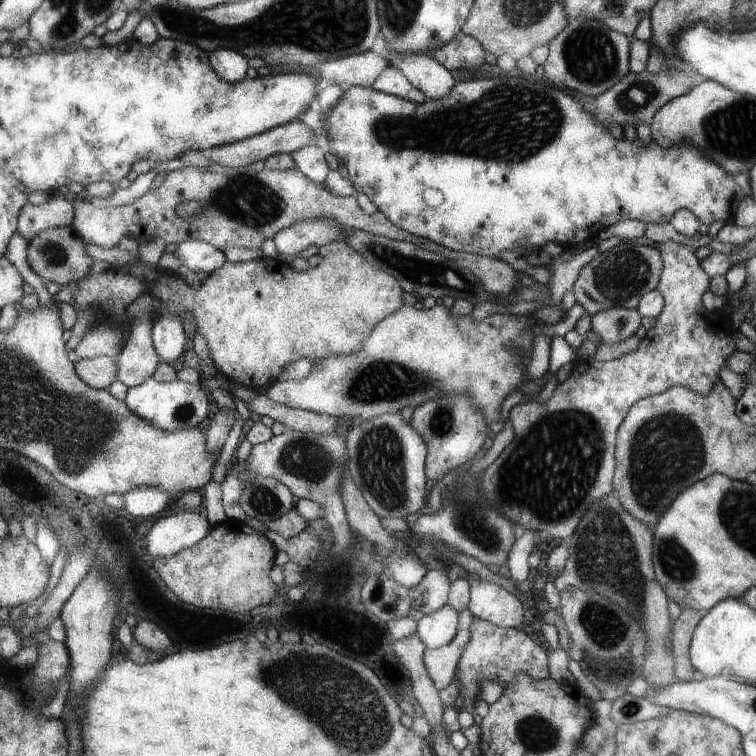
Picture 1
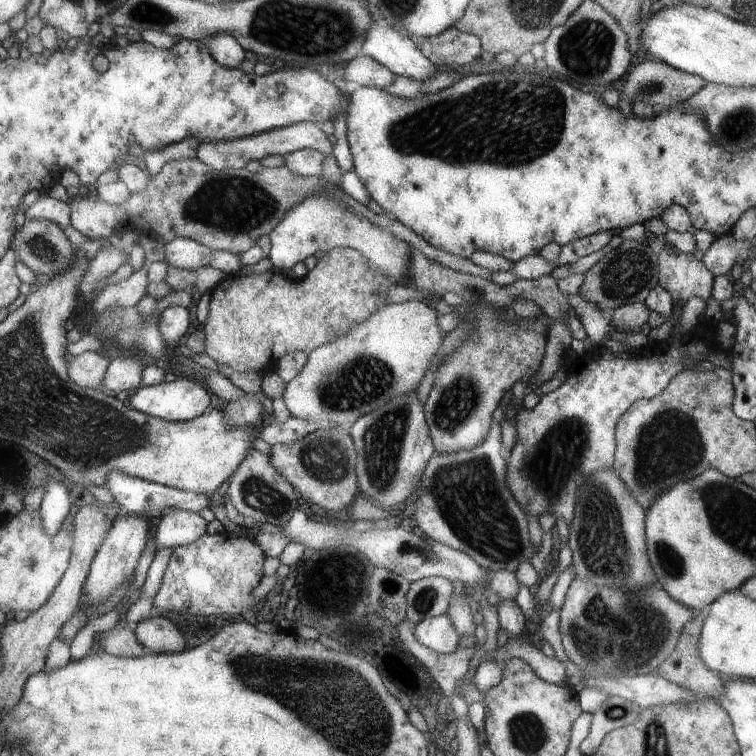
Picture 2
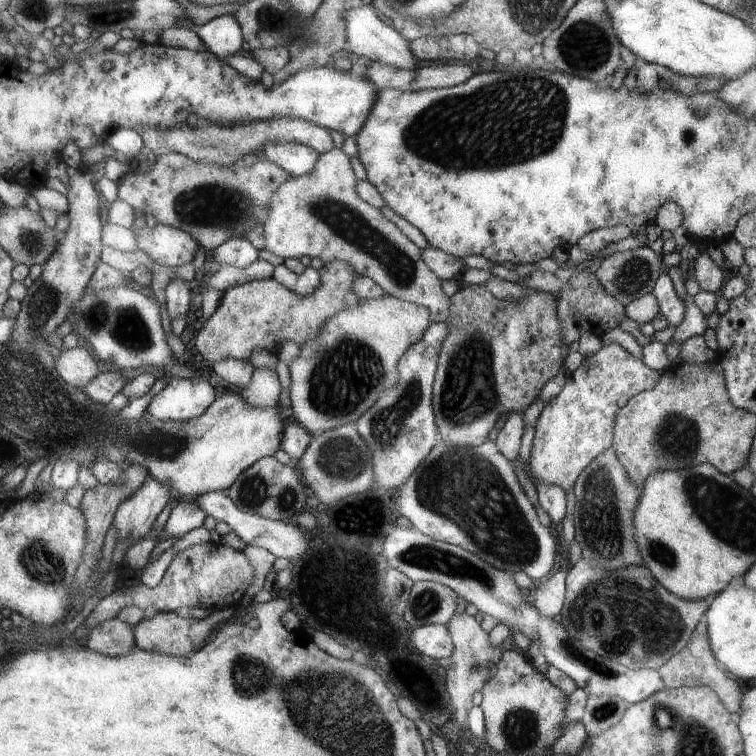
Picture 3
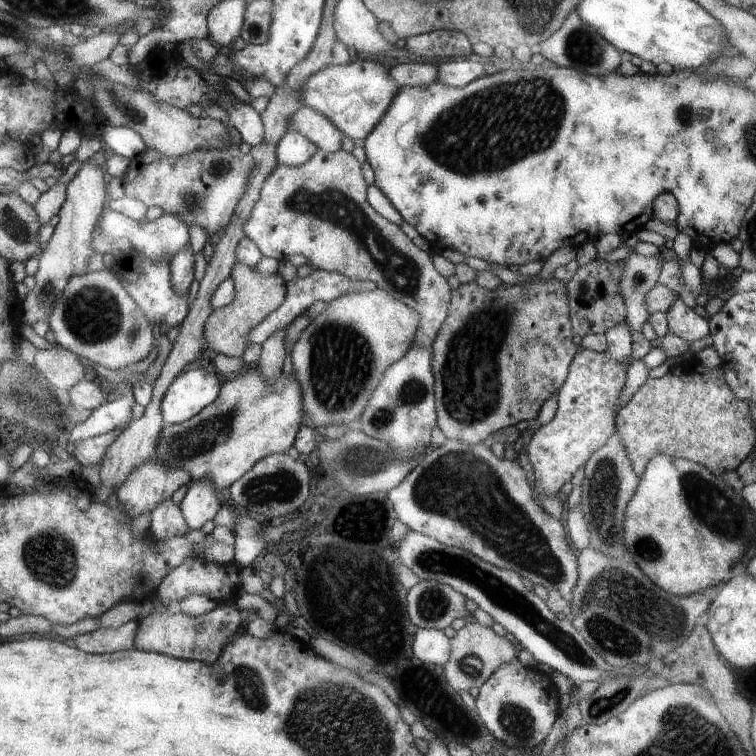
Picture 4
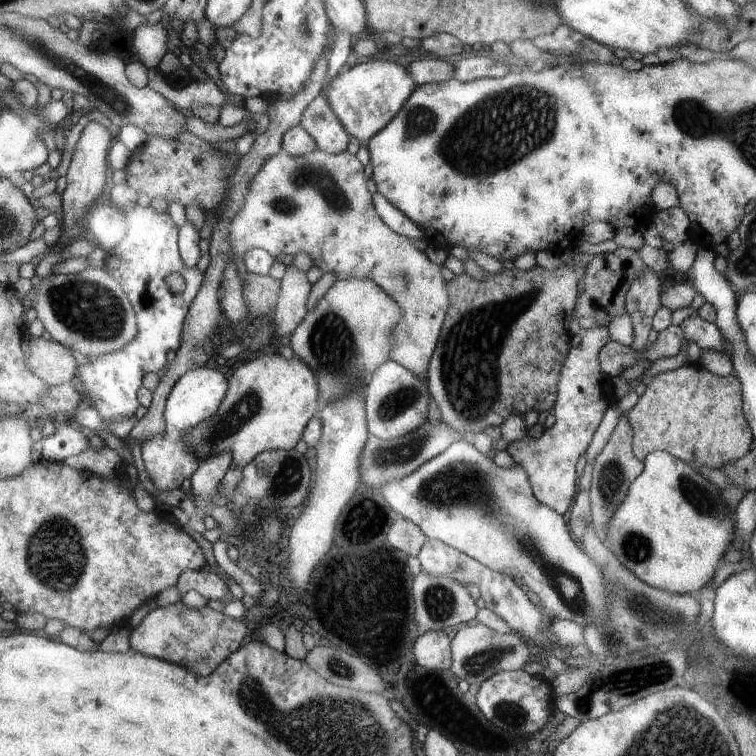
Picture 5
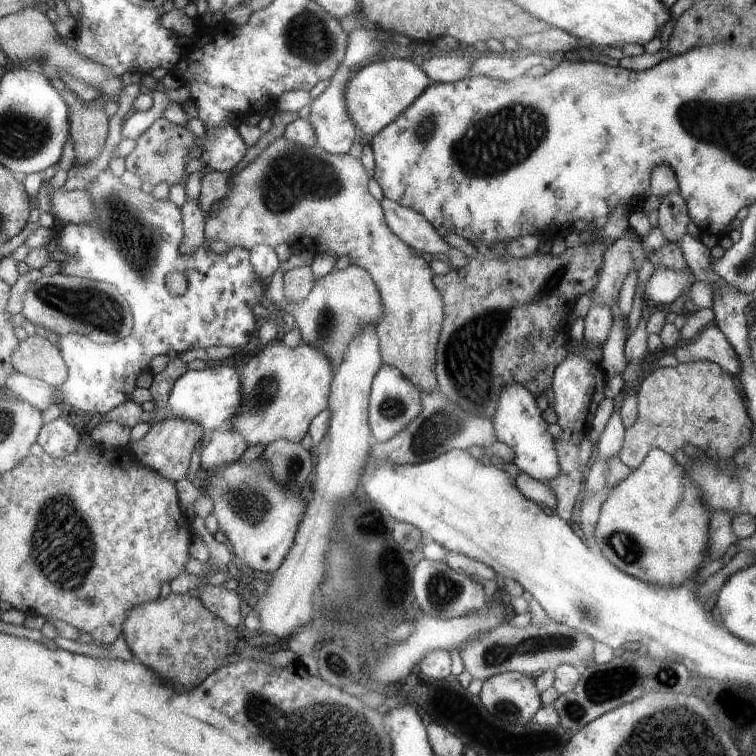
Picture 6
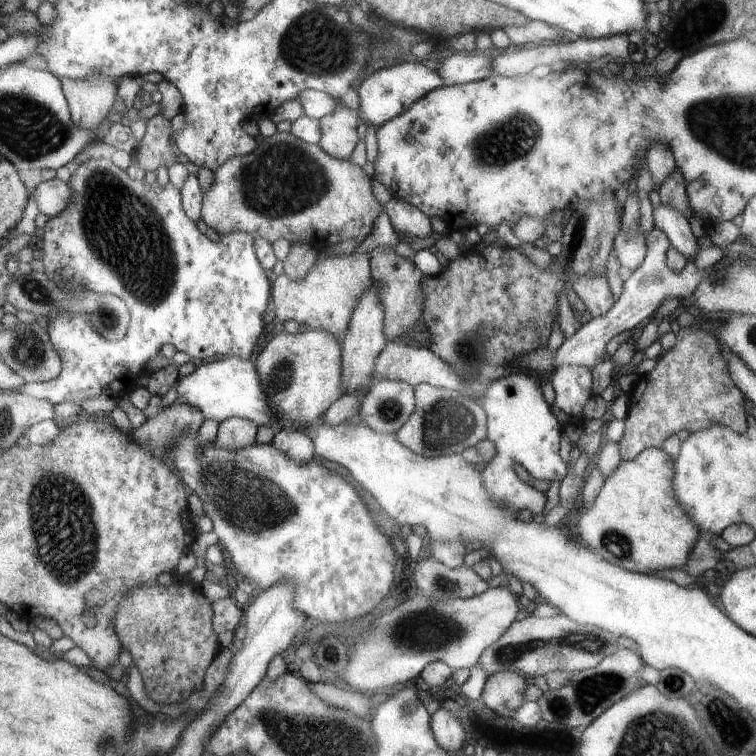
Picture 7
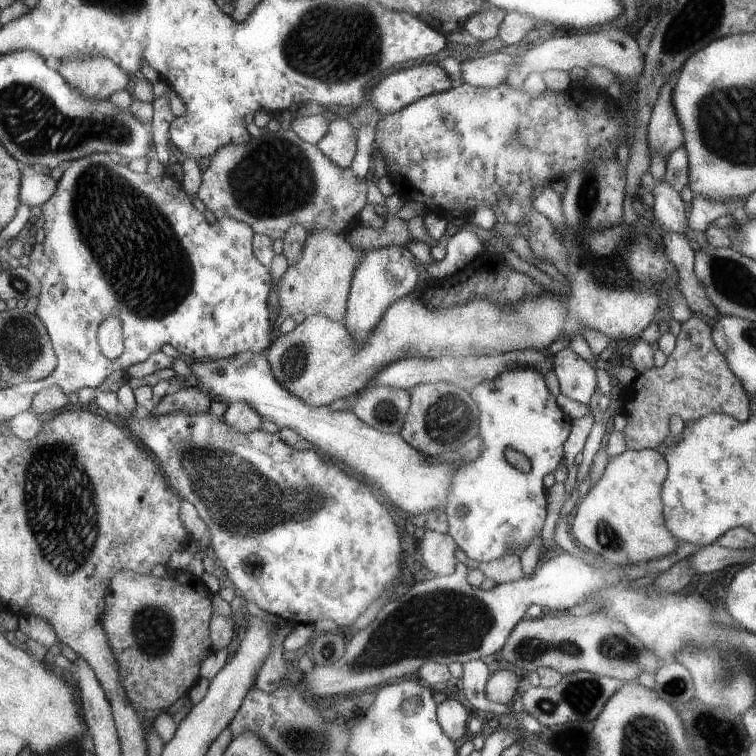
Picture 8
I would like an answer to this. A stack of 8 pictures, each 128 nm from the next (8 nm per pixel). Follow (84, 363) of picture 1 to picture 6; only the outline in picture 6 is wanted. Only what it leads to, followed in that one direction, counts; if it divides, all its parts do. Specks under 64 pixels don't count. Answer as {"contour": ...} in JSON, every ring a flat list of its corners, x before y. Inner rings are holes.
{"contour":[[27,336,14,351,11,361,17,372,49,385,64,384,68,378,66,358,58,344,53,344,49,338]]}

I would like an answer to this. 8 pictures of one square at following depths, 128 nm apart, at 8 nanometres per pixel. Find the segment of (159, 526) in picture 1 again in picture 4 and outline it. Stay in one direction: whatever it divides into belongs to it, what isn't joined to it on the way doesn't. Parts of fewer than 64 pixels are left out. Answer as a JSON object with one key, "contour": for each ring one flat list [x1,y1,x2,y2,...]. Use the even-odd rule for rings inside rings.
{"contour":[[191,480,177,506,187,528,193,530,203,526,207,520,213,520,213,516,222,507,223,500,224,495,209,480]]}

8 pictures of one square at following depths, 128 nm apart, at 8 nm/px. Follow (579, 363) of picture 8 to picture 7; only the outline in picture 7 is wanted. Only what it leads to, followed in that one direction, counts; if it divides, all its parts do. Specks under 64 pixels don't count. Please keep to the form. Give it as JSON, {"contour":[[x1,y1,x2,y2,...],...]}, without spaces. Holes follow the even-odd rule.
{"contour":[[560,365,551,374,554,403,574,423,582,424,582,408,591,396,591,374,582,365]]}

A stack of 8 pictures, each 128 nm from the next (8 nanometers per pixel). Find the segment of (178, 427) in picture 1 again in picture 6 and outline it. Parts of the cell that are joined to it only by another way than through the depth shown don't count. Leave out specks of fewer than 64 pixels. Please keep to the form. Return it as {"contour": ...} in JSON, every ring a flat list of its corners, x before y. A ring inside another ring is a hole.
{"contour":[[230,361,207,364,203,370,186,371,171,388,168,405,177,419,191,420,211,433,238,414,242,404,242,378]]}

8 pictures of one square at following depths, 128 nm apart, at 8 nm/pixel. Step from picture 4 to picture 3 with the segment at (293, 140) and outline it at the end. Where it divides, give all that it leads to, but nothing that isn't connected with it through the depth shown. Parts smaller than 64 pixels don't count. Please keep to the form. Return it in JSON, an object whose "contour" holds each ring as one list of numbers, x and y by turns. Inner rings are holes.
{"contour":[[292,142,267,144,262,151,268,161,279,165,279,168,285,169,291,176,303,176,311,172,313,164,319,158,314,148]]}

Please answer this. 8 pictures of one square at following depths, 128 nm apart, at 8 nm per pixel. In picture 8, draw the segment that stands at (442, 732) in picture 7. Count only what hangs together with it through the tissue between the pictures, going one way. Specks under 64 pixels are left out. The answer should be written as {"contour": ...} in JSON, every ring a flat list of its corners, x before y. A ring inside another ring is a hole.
{"contour":[[451,698,437,706,437,721,443,733,450,740,463,740,467,737,468,717,465,708]]}

